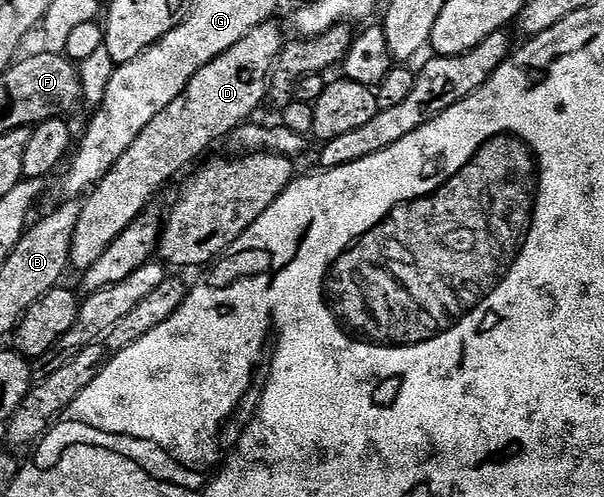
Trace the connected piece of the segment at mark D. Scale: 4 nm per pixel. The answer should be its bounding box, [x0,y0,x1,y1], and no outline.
[70,21,284,272]

